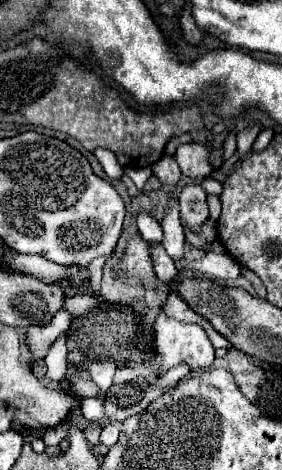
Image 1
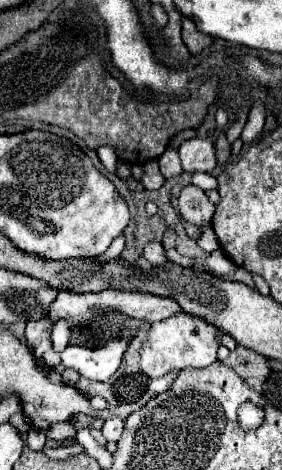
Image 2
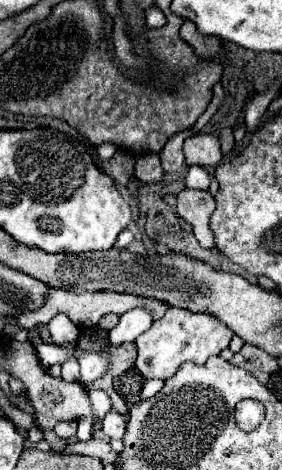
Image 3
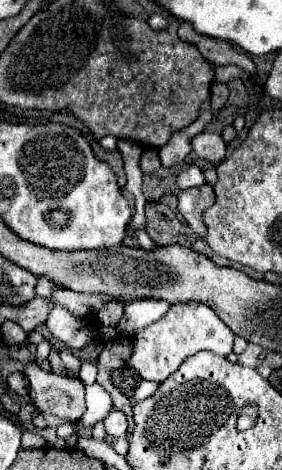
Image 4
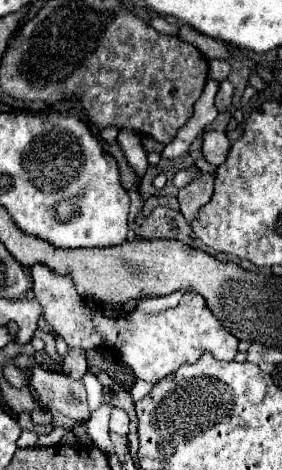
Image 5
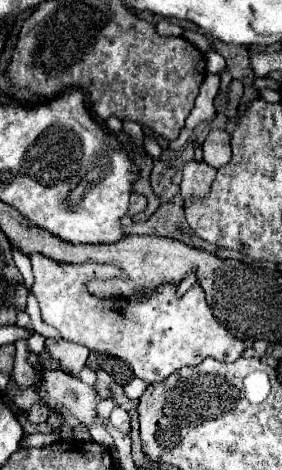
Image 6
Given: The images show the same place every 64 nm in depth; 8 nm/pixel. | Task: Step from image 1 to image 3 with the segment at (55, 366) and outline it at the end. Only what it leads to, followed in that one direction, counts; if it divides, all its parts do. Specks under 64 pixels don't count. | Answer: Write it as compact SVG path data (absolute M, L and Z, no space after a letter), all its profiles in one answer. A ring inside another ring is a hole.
M58 314L48 324L48 328L50 328L50 336L52 336L52 340L54 340L56 346L64 346L68 342L74 342L76 336L78 336L78 326L72 324L66 314Z

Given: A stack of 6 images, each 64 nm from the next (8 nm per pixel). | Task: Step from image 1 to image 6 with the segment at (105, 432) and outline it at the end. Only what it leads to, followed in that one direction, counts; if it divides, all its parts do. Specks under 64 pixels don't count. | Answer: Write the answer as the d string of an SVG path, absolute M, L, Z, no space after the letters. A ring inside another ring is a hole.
M116 406L116 408L112 410L110 424L112 424L114 428L118 428L120 432L128 434L128 432L130 432L130 416L128 416L128 412L126 412L124 408L118 408L118 406Z

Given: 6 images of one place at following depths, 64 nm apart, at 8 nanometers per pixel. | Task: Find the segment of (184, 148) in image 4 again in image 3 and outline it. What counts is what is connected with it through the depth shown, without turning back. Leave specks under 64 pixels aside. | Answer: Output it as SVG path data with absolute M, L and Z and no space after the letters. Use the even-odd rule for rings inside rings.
M190 130L180 132L180 134L174 134L174 136L166 142L166 146L164 146L164 154L160 154L164 172L176 172L178 168L182 168L182 164L184 164L182 144L184 144L184 140L186 140L188 136L192 136Z

